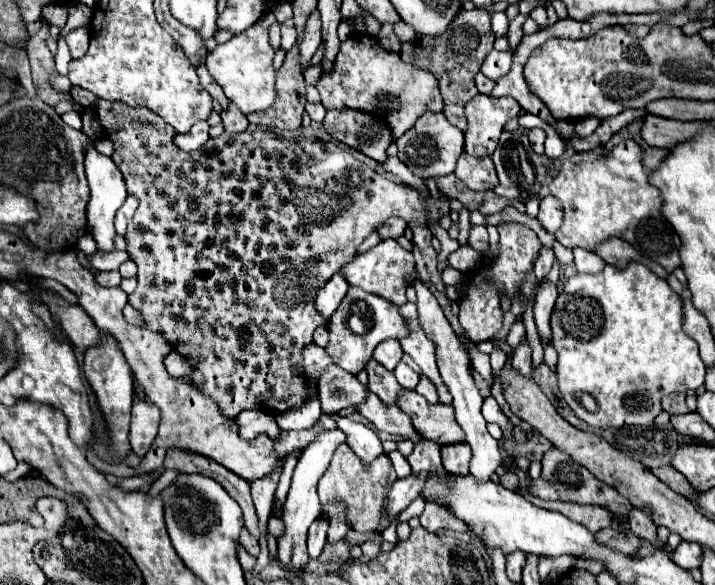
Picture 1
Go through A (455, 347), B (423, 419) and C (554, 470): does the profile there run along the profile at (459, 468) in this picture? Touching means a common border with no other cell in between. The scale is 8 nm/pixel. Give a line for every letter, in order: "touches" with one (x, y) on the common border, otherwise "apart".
A: touches (471, 455)
B: touches (452, 445)
C: apart

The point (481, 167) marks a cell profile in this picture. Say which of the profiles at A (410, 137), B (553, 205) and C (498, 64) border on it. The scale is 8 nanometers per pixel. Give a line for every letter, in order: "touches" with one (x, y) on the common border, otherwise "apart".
A: touches (456, 161)
B: apart
C: apart

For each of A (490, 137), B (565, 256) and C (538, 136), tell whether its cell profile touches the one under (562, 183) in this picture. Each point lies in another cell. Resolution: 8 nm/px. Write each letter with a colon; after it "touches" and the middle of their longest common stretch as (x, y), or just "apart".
A: apart
B: touches (563, 245)
C: apart

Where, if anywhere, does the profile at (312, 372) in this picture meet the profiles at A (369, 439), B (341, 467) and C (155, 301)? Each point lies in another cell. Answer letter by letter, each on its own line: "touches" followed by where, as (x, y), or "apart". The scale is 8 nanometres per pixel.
A: apart
B: apart
C: touches (303, 361)

